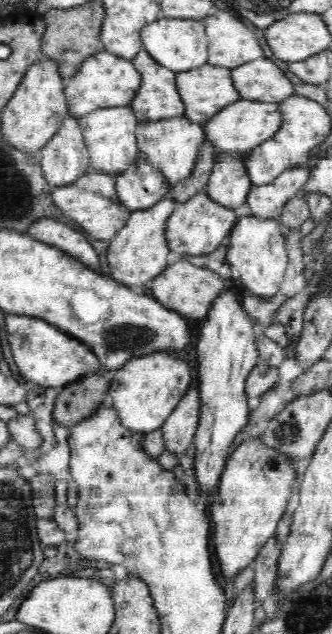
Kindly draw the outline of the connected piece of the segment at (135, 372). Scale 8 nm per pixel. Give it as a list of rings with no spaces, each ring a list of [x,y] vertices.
[[[157,349],[149,354],[129,359],[120,370],[117,370],[107,396],[109,402],[118,409],[119,418],[131,430],[146,433],[158,430],[178,406],[181,396],[184,396],[192,386],[193,376],[188,362],[174,358],[170,353],[178,355],[178,352]]]

